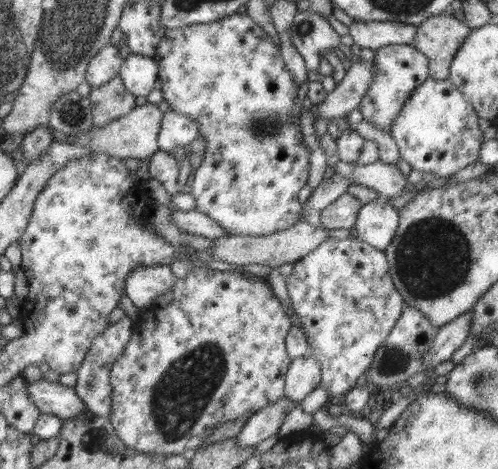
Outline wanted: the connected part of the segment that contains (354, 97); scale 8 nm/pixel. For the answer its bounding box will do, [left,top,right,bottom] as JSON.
[311,61,374,122]

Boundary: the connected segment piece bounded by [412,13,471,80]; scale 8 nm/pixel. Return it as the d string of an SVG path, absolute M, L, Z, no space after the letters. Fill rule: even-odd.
M447 13L430 16L417 27L414 46L429 60L429 77L449 79L450 64L471 28Z

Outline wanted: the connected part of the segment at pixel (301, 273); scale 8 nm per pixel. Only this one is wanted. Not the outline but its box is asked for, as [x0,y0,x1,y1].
[285,237,405,396]

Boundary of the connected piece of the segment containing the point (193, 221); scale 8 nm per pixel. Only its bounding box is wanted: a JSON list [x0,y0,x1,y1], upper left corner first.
[171,209,230,239]

